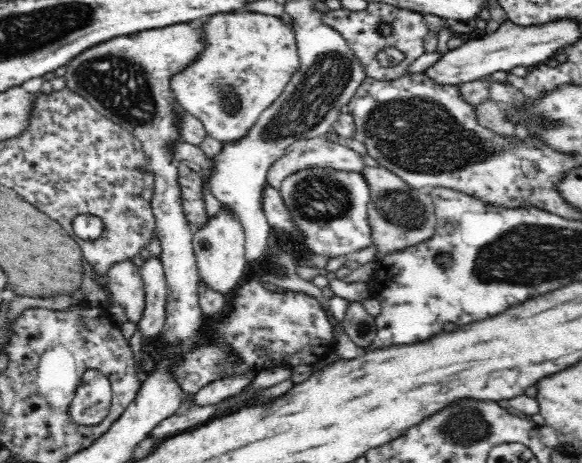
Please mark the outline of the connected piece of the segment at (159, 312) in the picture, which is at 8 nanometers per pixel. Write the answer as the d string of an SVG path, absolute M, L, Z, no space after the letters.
M160 256L144 259L140 266L144 281L146 307L137 325L145 337L160 337L166 320L167 282Z

